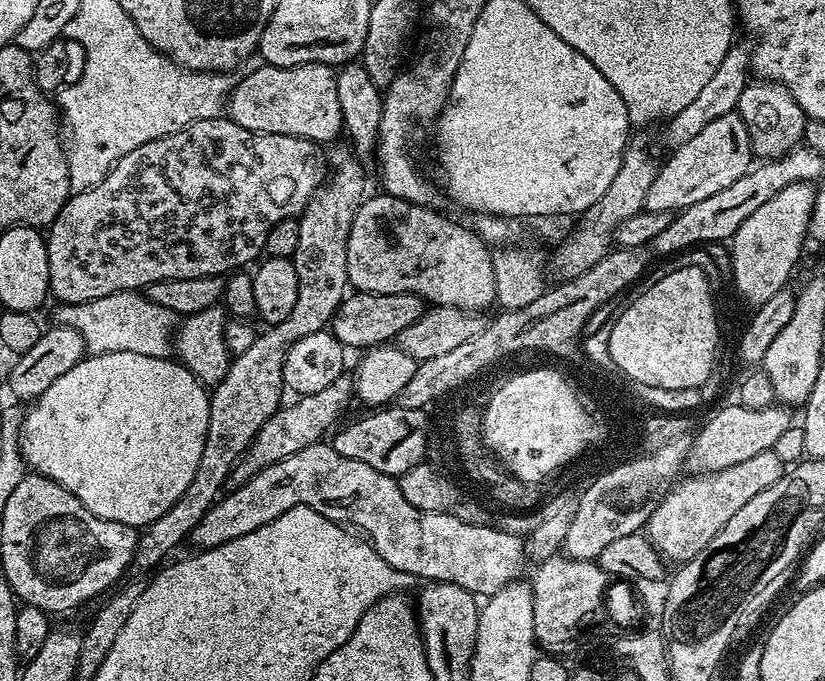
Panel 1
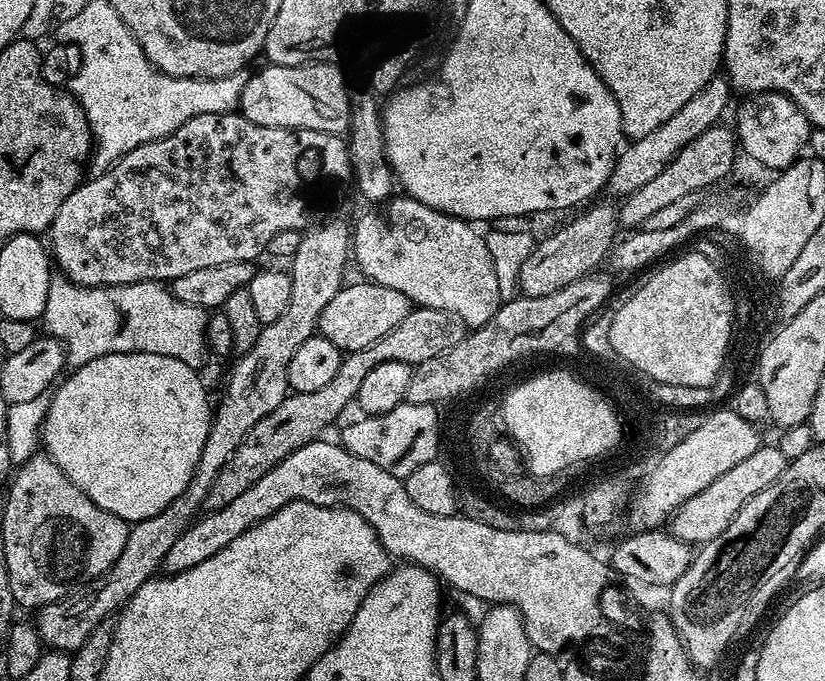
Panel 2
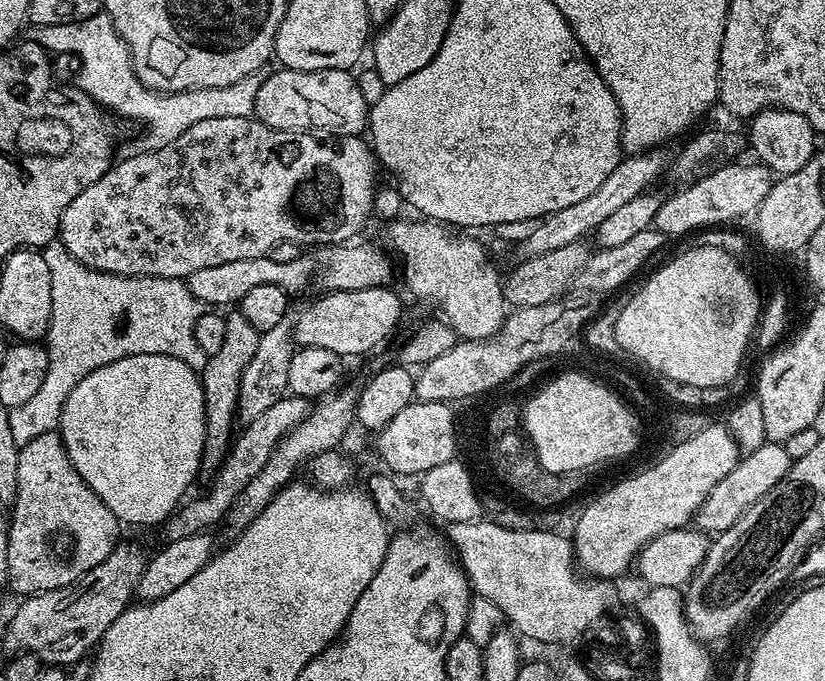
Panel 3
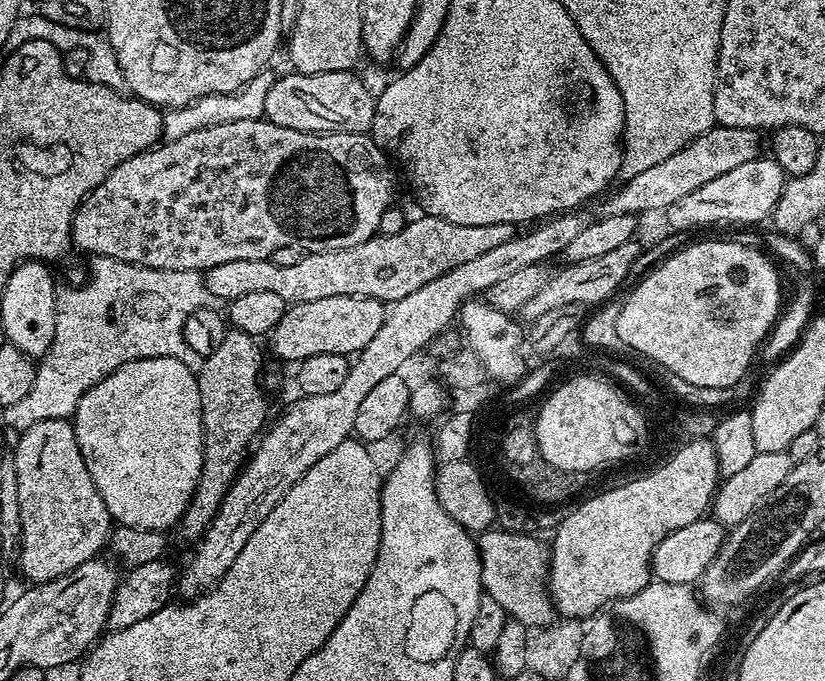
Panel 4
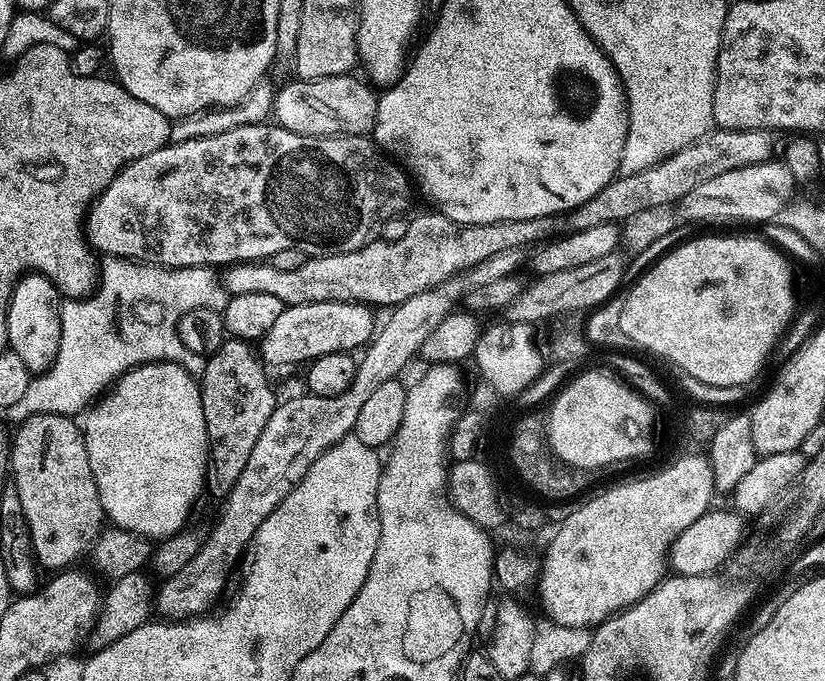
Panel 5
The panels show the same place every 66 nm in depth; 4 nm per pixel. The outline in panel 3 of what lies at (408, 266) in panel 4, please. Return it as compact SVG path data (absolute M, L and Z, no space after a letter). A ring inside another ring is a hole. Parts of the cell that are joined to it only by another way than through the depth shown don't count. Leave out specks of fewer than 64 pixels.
M360 243L324 246L317 251L320 252L317 256L302 254L294 258L294 262L274 262L268 256L242 258L239 262L222 262L222 266L206 266L203 270L198 270L193 276L187 277L186 283L196 300L206 306L239 305L240 300L246 298L248 291L256 289L257 286L282 286L282 290L296 294L306 291L311 284L318 283L324 292L366 290L391 285L393 257L383 247L380 249L372 244Z

